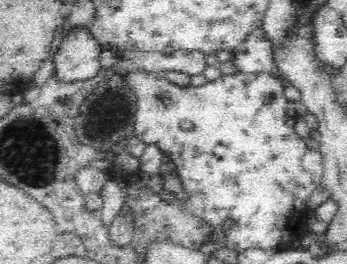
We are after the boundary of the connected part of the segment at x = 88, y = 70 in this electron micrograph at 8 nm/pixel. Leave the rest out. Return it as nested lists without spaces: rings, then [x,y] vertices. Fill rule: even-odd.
[[[87,27],[71,31],[61,42],[57,53],[54,53],[54,76],[61,83],[76,83],[95,78],[102,66],[99,62],[99,53],[102,47],[99,42],[92,38]]]

